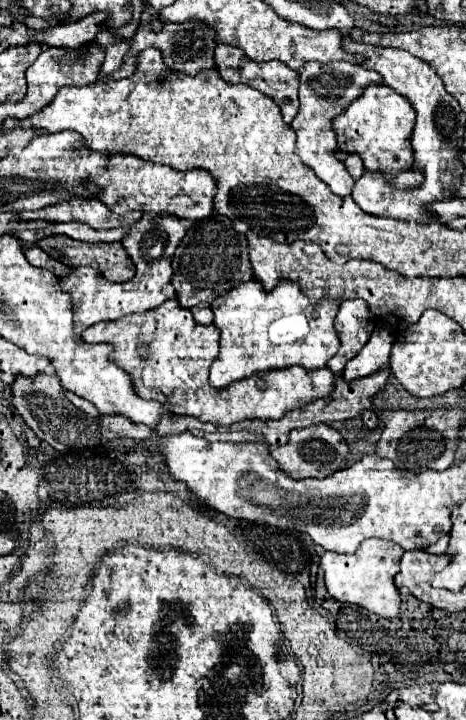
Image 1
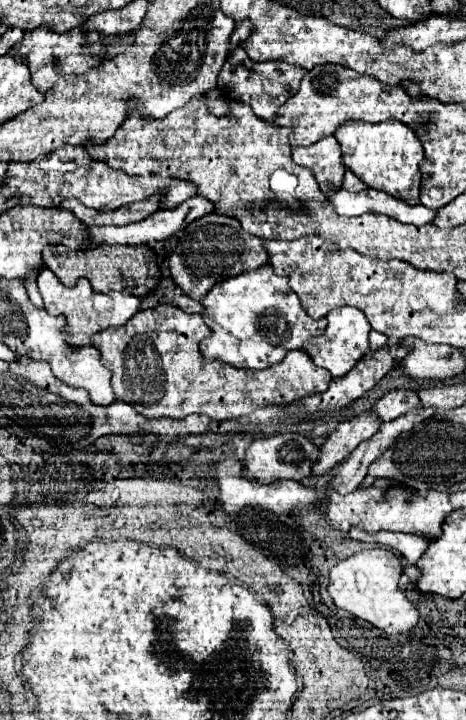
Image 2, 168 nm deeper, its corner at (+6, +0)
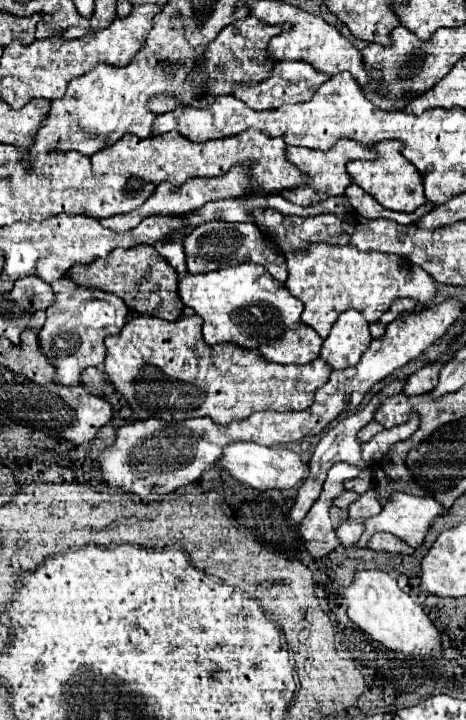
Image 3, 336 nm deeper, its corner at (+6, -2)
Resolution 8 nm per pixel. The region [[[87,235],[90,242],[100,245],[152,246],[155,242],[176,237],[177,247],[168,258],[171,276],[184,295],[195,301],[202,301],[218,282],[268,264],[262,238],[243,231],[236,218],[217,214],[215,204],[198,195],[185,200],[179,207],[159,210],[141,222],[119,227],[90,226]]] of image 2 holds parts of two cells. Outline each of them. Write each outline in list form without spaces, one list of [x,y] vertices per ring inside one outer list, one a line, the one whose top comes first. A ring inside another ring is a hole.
[[[195,195],[189,200],[185,200],[179,207],[162,209],[159,212],[149,216],[141,222],[135,222],[125,226],[90,226],[87,234],[90,242],[100,245],[132,244],[132,245],[150,245],[155,242],[167,240],[172,236],[176,237],[182,229],[187,228],[188,224],[202,218],[204,215],[216,213],[215,204],[203,196]]]
[[[204,215],[188,224],[175,239],[177,247],[168,258],[171,276],[184,295],[195,301],[202,301],[218,282],[268,264],[264,240],[243,231],[239,220],[232,216]]]

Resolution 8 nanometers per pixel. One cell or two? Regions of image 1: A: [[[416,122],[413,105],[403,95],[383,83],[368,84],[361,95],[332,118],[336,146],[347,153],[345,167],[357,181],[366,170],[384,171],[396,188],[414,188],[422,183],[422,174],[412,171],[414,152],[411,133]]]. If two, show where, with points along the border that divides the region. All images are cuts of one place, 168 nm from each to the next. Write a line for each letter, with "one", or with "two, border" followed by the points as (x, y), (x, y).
A: two, border (347, 153), (355, 152), (366, 169)

